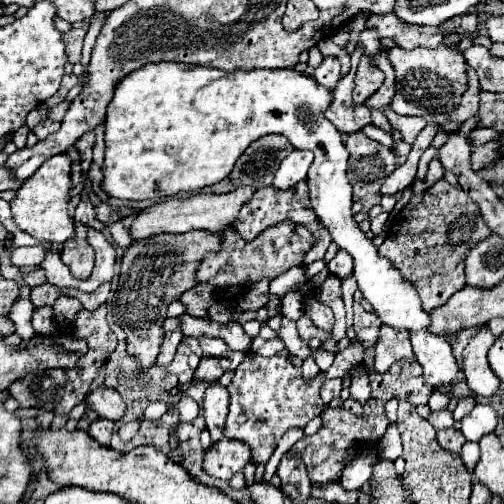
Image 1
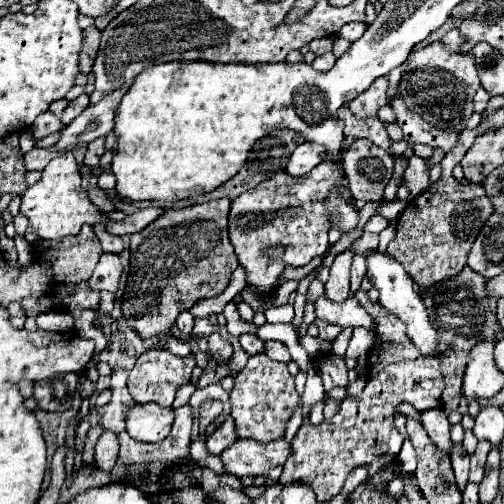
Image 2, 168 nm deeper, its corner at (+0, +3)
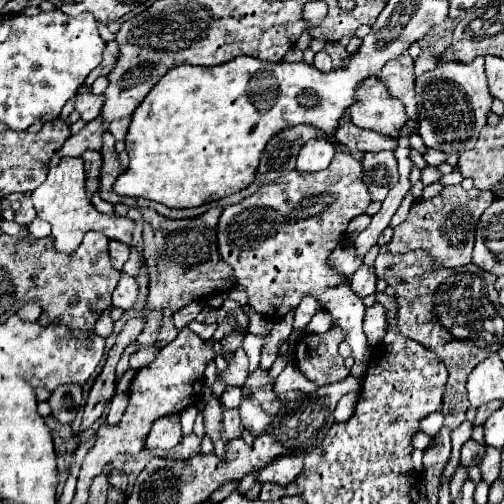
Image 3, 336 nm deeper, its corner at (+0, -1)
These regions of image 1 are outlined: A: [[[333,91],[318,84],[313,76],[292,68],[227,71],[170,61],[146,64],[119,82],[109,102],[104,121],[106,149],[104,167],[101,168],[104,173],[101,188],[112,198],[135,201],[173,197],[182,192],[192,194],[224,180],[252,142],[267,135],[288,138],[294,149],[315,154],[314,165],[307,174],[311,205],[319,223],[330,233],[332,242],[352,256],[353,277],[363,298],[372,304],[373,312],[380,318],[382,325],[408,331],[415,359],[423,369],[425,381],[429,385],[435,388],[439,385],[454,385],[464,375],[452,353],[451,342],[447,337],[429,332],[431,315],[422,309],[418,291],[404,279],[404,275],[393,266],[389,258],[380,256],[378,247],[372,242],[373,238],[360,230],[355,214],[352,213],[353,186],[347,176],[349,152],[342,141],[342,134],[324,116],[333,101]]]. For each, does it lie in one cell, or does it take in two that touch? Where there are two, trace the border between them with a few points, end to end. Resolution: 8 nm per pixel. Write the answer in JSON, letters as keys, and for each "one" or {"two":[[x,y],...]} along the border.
{"A":"one"}

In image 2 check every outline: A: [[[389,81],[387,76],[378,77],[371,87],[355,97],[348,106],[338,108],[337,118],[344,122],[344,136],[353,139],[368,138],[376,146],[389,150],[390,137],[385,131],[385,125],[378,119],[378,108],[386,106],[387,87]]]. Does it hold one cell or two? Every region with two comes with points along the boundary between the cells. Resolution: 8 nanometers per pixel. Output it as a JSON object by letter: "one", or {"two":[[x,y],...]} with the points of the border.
{"A":{"two":[[348,106],[349,110],[357,118],[371,115],[376,116]]}}

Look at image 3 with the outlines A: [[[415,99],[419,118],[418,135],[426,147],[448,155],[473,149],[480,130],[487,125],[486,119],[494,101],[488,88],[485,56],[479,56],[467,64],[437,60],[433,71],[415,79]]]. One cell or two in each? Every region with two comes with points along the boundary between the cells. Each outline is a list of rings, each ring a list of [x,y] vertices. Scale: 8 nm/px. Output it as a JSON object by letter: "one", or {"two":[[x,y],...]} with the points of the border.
{"A":"one"}

